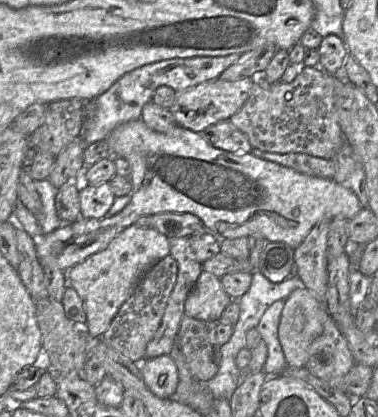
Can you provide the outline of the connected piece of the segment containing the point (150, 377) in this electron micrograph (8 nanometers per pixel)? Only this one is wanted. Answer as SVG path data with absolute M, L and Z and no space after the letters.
M169 355L144 359L140 363L144 382L158 397L173 397L179 382L177 367Z

